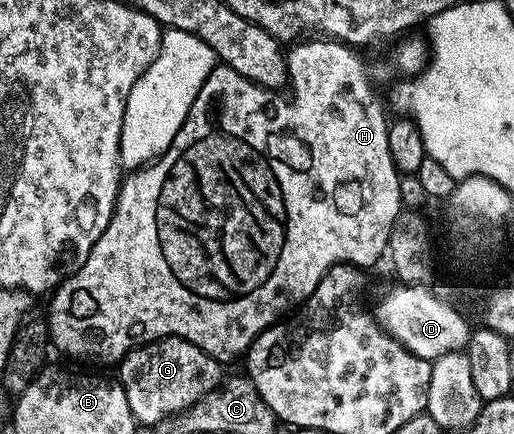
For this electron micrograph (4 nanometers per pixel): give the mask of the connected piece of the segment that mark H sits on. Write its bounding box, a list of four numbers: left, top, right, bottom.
[47,36,403,366]

